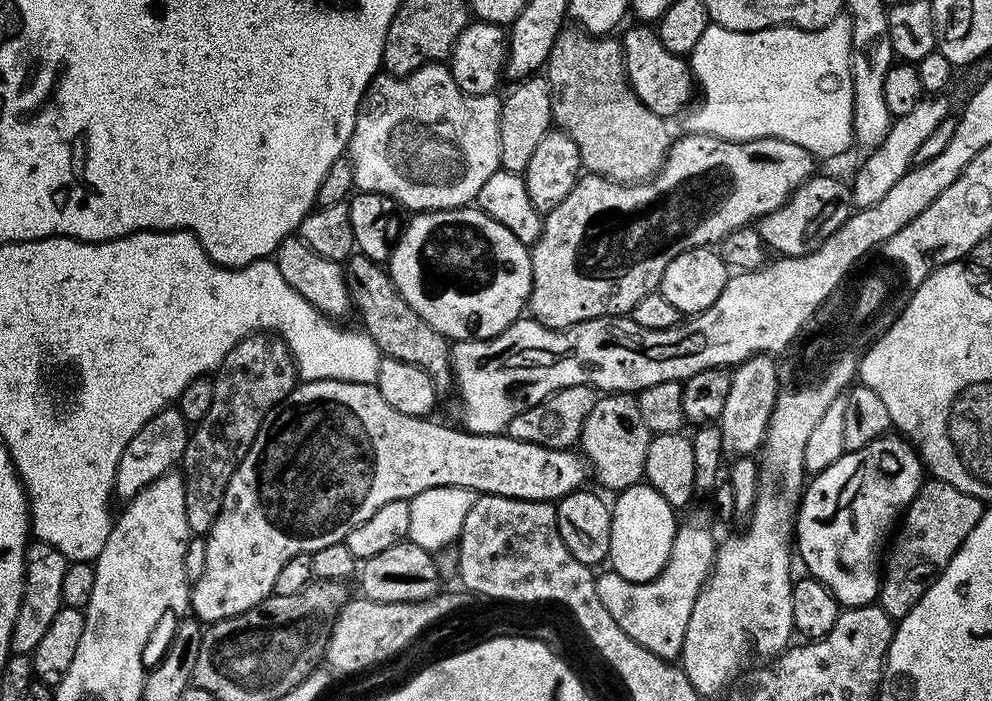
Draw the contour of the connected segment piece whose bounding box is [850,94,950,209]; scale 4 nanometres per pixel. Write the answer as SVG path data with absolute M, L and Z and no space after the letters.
M940 94L929 95L921 104L914 106L910 114L893 119L892 128L886 134L886 138L877 148L871 149L865 155L868 157L861 162L856 177L850 180L852 202L857 209L873 208L894 187L894 182L898 182L898 178L902 178L909 168L913 167L912 159L914 154L918 154L918 146L922 146L922 141L929 138L930 134L938 129L939 124L950 116L944 98Z

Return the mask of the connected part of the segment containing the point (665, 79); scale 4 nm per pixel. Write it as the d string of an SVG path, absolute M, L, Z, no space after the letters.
M636 26L625 36L622 36L626 74L638 98L654 114L668 118L671 112L676 112L680 104L684 104L694 96L694 81L689 61L682 56L670 54L666 46L662 46L660 33L652 26Z

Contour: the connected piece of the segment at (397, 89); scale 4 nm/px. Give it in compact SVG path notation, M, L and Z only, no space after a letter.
M444 62L427 64L418 70L414 70L408 76L376 75L368 84L366 91L364 91L364 97L354 122L352 137L346 149L346 155L354 166L356 188L361 192L377 192L383 196L389 196L401 209L403 207L409 208L409 213L412 214L437 212L447 208L462 208L471 205L475 201L478 190L482 190L482 186L486 183L486 178L490 178L490 174L501 171L500 143L498 142L498 122L500 121L501 103L501 97L496 94L490 96L471 96L466 94L460 89L458 82L454 82L452 72L448 68L447 63Z

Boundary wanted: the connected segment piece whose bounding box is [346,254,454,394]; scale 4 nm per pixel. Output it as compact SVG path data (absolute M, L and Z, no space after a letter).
M353 254L346 261L348 289L352 292L355 311L360 311L363 331L378 346L381 357L389 360L401 360L418 366L436 384L437 393L451 389L454 384L452 374L452 350L447 336L442 335L418 310L414 310L402 298L402 294L393 286L392 277L381 265L370 258Z

